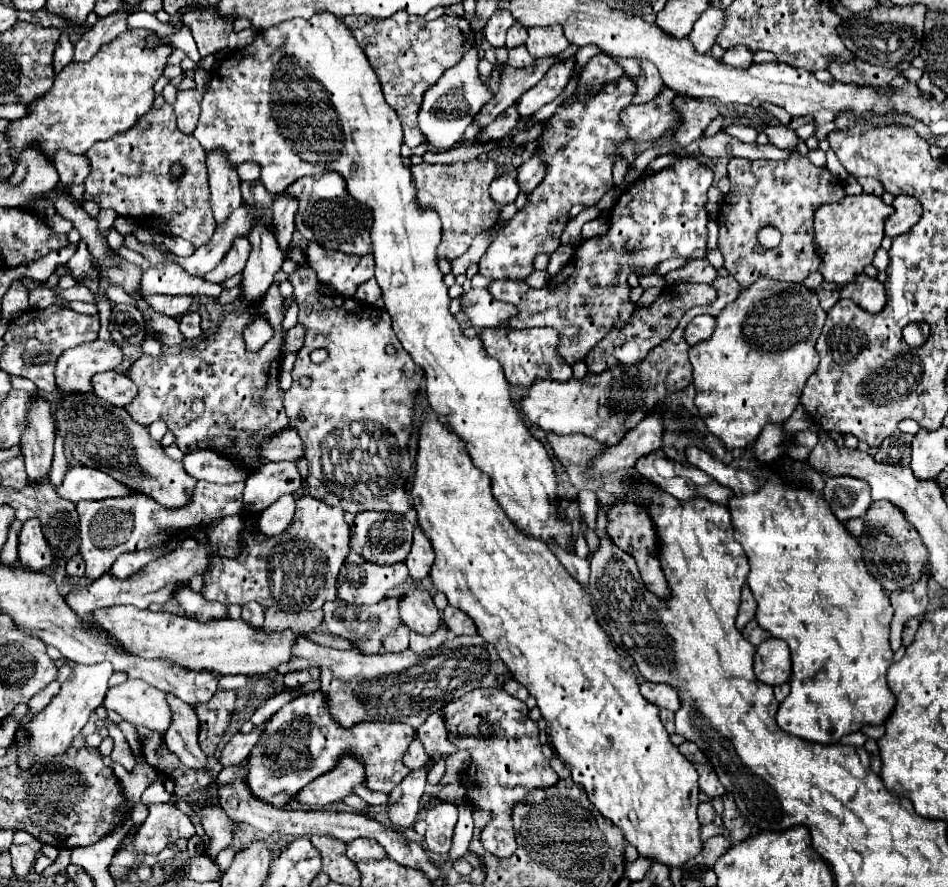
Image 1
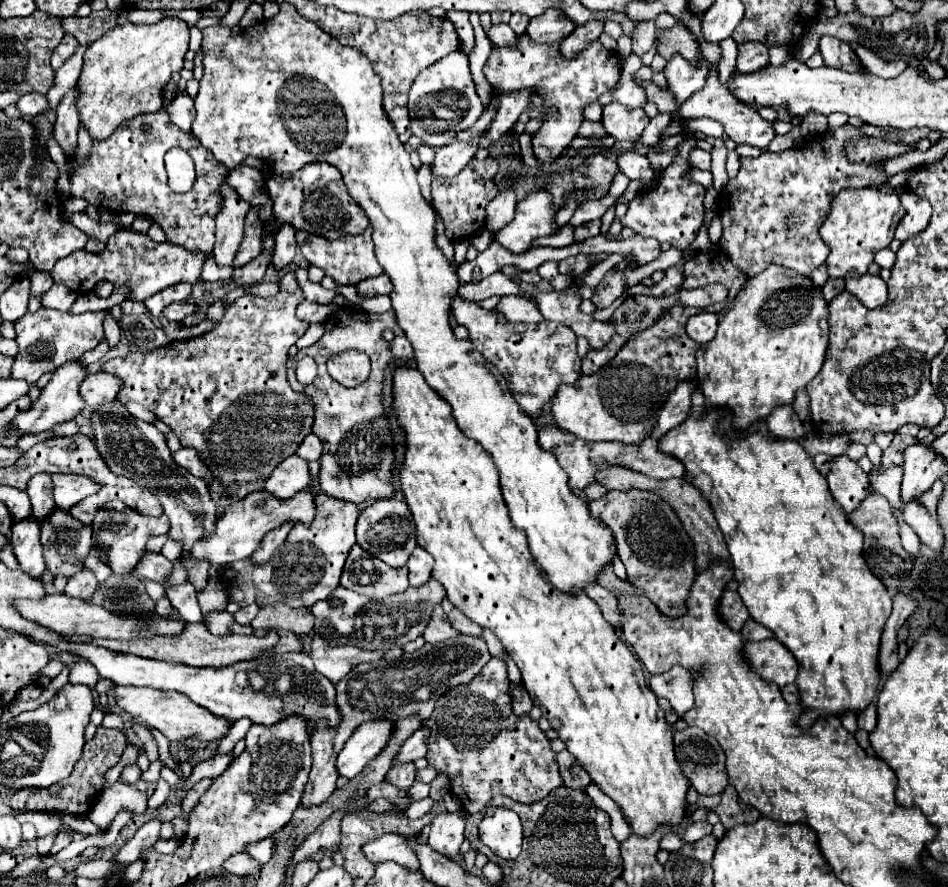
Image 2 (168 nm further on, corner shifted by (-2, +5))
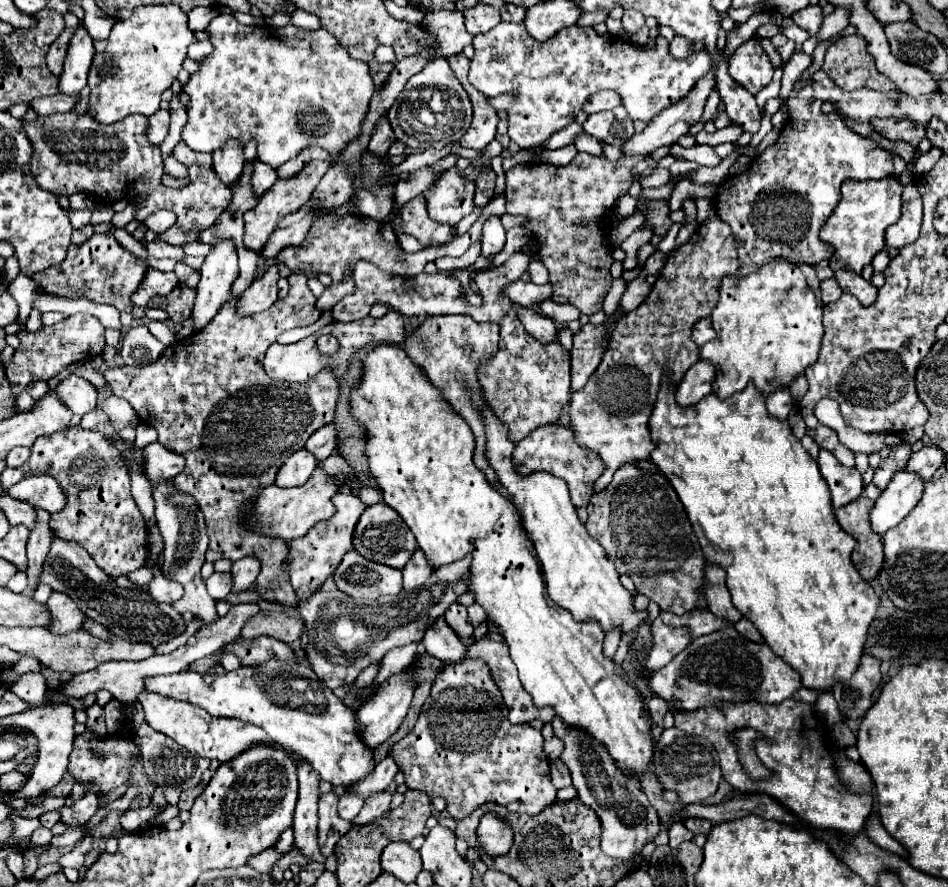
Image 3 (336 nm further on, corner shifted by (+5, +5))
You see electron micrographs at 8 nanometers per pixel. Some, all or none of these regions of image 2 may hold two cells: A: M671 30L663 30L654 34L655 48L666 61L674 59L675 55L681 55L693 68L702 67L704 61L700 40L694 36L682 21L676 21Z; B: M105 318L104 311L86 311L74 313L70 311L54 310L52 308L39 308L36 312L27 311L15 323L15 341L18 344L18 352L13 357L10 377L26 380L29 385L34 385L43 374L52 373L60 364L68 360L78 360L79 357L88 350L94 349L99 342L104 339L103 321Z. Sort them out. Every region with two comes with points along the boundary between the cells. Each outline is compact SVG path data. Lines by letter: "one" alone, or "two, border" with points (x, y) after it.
A: one
B: one

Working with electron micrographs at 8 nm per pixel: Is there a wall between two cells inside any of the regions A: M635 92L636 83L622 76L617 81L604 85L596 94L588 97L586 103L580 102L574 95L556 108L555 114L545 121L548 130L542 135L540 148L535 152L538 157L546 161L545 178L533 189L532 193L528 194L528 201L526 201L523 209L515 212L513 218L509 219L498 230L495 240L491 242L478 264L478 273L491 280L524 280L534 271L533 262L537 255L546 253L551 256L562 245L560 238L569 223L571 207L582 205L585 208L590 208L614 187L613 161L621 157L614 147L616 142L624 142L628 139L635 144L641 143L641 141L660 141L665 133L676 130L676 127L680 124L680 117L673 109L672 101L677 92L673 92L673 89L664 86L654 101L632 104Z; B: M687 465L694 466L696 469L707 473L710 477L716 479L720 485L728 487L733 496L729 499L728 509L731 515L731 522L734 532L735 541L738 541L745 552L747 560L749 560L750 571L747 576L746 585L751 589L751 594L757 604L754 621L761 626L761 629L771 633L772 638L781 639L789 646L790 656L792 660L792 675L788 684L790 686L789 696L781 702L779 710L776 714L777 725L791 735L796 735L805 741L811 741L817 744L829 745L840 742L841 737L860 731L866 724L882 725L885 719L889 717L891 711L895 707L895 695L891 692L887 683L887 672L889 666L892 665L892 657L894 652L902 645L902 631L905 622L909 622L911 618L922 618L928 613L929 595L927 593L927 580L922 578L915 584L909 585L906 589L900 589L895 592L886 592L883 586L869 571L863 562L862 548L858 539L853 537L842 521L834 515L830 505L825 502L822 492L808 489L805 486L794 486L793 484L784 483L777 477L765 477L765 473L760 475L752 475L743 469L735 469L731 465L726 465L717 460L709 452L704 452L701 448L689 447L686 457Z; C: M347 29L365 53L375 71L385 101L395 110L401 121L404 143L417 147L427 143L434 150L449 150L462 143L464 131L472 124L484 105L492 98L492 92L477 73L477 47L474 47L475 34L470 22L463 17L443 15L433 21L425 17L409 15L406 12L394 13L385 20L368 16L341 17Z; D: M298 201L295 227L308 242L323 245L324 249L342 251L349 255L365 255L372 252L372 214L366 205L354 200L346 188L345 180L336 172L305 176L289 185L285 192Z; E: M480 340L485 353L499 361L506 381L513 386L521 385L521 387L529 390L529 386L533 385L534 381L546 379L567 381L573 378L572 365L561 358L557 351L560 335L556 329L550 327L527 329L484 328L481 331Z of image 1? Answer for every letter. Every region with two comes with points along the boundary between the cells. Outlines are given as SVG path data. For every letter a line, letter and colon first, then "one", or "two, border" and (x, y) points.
A: two, border (631, 104), (619, 114), (619, 124), (625, 130), (628, 138)
B: two, border (889, 593), (893, 615), (889, 624), (888, 639), (893, 652)
C: two, border (473, 46), (424, 92), (417, 112), (417, 126), (425, 141)
D: one
E: one

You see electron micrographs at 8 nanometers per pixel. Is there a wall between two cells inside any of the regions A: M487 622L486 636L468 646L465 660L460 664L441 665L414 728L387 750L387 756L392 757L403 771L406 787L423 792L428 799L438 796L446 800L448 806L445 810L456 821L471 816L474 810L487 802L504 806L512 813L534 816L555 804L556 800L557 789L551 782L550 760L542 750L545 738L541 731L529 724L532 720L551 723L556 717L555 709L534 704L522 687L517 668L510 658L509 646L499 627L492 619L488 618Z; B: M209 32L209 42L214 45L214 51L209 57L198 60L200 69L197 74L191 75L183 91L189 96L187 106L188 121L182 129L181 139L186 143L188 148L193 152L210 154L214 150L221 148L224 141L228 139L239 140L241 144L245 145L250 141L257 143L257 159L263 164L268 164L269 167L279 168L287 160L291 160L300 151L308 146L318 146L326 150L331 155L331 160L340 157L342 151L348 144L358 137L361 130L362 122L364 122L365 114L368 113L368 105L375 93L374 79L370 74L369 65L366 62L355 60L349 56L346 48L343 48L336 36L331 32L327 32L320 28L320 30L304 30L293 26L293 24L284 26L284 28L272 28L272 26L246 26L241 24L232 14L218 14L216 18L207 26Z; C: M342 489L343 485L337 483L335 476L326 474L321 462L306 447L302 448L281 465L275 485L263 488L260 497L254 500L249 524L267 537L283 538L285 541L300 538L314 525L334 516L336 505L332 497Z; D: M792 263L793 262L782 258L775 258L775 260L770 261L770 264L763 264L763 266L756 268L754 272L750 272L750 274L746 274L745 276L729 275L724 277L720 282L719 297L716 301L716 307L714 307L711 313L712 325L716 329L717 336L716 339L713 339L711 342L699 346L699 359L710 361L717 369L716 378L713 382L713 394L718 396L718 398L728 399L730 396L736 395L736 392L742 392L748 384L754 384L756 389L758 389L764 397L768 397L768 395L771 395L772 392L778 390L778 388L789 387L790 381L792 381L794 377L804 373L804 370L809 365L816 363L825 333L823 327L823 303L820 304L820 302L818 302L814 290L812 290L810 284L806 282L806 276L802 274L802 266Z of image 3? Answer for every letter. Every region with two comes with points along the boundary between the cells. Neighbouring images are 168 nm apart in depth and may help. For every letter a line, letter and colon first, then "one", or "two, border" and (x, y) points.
A: two, border (467, 658), (478, 659), (488, 668), (508, 711), (508, 719), (512, 723), (528, 723)
B: one
C: two, border (317, 461), (309, 477), (302, 484), (291, 487), (275, 485)
D: one

